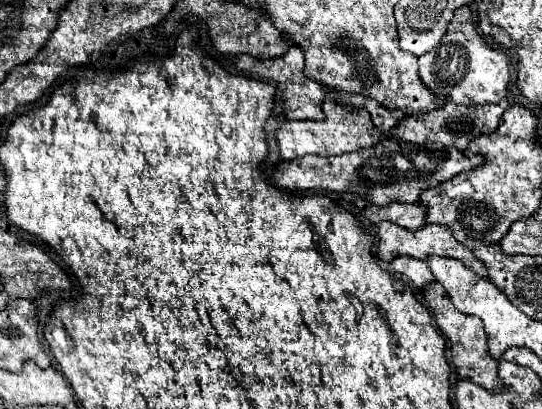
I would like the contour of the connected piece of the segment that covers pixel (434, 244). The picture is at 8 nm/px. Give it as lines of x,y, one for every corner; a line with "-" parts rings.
381,223
377,227
377,237
379,237
379,245
377,245
377,257
381,261
391,263
391,259
409,255
409,257
419,257
419,259
427,259
431,255
441,255
441,257
453,257
463,261
467,267
471,267
477,275
481,275
483,279
487,277
487,267
473,255
471,249
463,247
457,239
453,239
451,229
447,225
425,225
421,231
409,231
405,227
397,227
395,223

